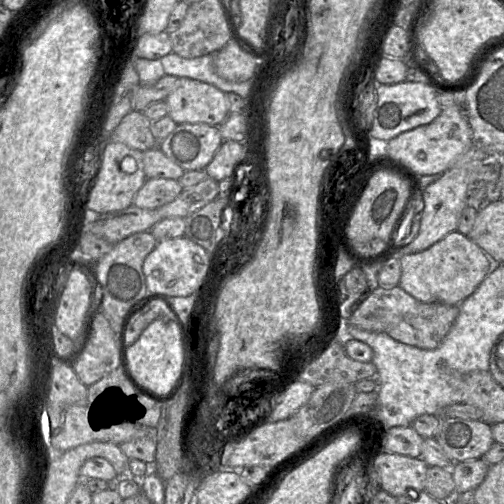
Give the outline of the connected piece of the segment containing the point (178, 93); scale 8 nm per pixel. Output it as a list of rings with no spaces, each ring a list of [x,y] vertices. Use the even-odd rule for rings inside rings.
[[[179,77],[176,88],[165,99],[168,116],[177,124],[221,125],[229,115],[226,93],[217,87],[187,77]]]

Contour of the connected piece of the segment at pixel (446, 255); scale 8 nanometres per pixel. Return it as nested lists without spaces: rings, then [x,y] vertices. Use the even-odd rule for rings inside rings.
[[[457,230],[429,248],[400,259],[399,287],[418,301],[459,305],[471,295],[489,273],[489,255],[468,236]]]

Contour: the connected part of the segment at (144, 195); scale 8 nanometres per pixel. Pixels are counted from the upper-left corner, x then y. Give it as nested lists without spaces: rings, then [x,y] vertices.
[[[167,178],[147,179],[133,199],[133,205],[154,210],[172,202],[183,191],[178,180]]]

